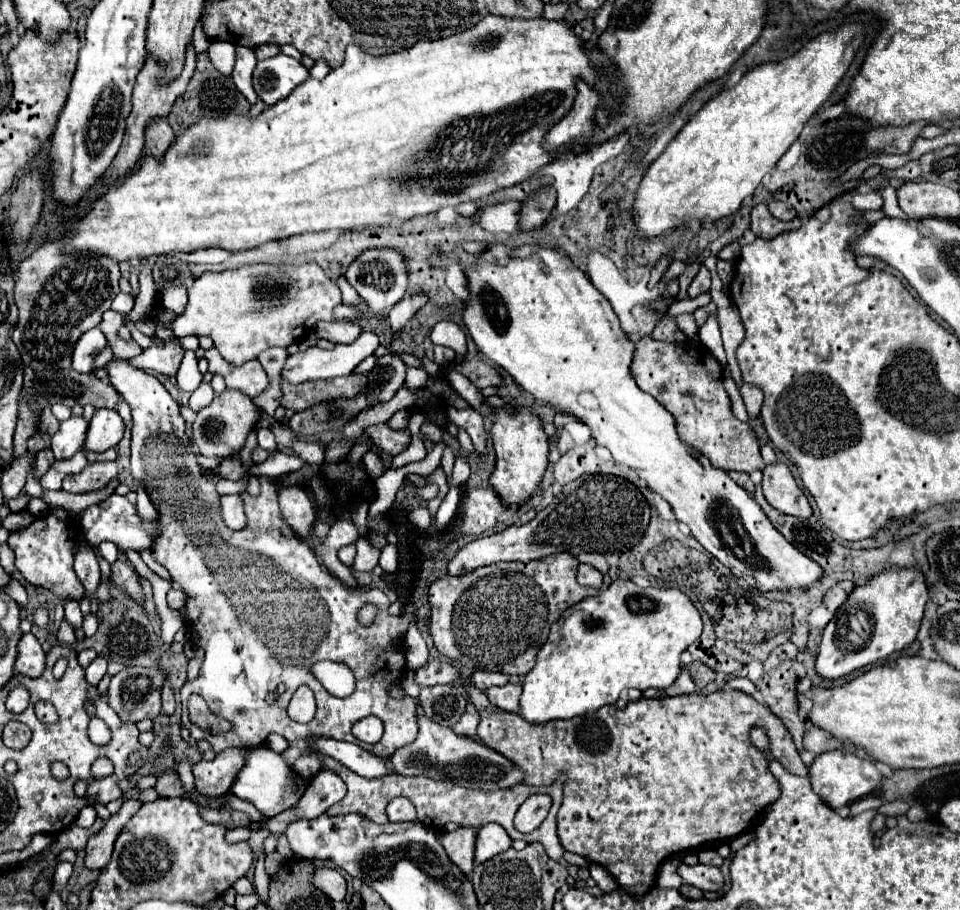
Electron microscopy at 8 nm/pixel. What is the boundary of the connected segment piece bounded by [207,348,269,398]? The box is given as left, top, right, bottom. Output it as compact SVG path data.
M211 348L207 352L207 360L209 360L211 374L221 374L225 378L227 388L239 390L239 392L247 394L249 398L255 398L257 394L261 394L269 384L267 374L257 360L249 360L243 366L231 366L219 356L219 352L215 348Z

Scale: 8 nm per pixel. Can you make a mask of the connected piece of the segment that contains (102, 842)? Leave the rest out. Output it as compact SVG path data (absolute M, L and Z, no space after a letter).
M125 800L121 810L117 814L111 814L107 824L99 834L93 834L85 846L85 868L89 870L101 870L111 860L115 838L119 836L121 828L131 820L131 816L139 810L137 800Z

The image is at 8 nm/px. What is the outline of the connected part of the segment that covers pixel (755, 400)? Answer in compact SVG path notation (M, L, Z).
M743 384L739 392L741 392L743 400L745 400L745 406L747 406L747 412L749 412L749 420L755 420L759 416L761 404L763 404L763 392L759 392L757 386L747 386L747 384Z

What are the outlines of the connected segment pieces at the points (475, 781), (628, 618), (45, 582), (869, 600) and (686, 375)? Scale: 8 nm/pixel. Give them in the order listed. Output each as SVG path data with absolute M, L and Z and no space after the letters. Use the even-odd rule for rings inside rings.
M417 716L419 734L413 744L397 748L391 756L391 768L399 776L427 776L437 780L449 780L463 788L479 788L479 790L497 790L511 788L517 782L523 782L523 772L515 768L499 752L471 740L457 736L451 728L443 728L429 720L427 716Z
M615 580L595 598L585 598L563 612L563 618L552 624L545 646L535 658L535 666L523 678L519 714L533 724L573 718L595 712L601 706L615 704L621 692L629 688L667 688L681 672L679 656L691 642L701 636L701 616L687 594L677 588L639 588L631 580Z
M45 514L35 518L35 522L19 532L11 532L7 544L15 552L15 566L23 574L23 578L33 584L41 586L49 592L53 592L59 600L81 600L83 598L83 584L79 582L75 570L73 570L73 544L77 540L74 525L71 518L59 520L53 514Z
M891 566L869 578L867 584L855 586L825 626L817 654L817 672L823 678L835 680L907 648L917 638L927 600L925 576L913 566Z
M643 336L637 342L631 374L643 392L651 394L675 416L679 438L699 454L705 454L715 468L747 474L763 468L757 436L749 424L739 422L733 416L731 400L721 380L723 372L717 360L701 344L689 340L683 344L669 344Z

